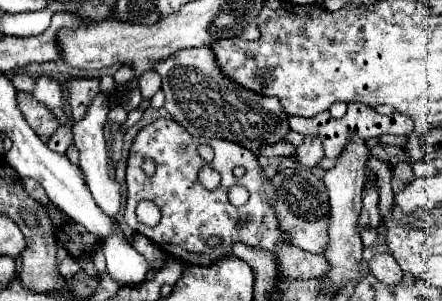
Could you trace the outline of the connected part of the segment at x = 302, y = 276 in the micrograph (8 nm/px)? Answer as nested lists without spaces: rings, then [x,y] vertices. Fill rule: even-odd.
[[[284,242],[276,246],[278,254],[278,268],[284,274],[284,278],[296,278],[296,280],[310,280],[324,274],[328,264],[322,256],[304,252],[302,248],[294,246],[292,242]]]

